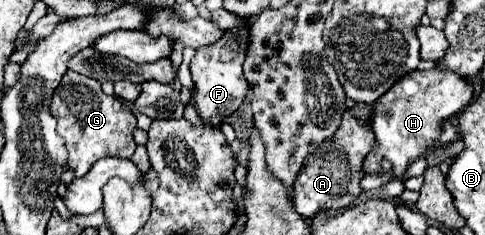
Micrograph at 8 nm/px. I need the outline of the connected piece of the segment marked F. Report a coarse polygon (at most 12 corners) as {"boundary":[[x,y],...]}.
{"boundary":[[249,24],[189,66],[201,118],[219,126],[247,96]]}

